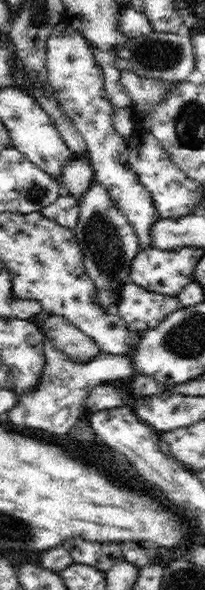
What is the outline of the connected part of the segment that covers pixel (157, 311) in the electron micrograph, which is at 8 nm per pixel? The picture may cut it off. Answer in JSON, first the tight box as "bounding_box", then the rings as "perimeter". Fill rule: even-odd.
{"bounding_box":[115,283,181,333],"perimeter":[[[135,283],[124,284],[115,312],[126,321],[129,329],[142,333],[160,325],[165,316],[181,309],[175,296],[148,292]]]}

